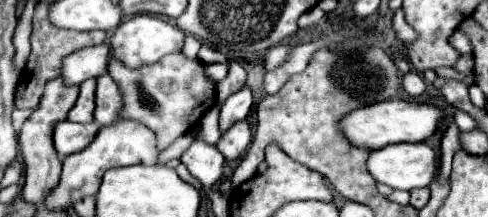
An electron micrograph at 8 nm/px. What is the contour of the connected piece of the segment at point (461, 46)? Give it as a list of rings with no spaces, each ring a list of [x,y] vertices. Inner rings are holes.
[[[456,30],[452,37],[450,38],[450,44],[461,54],[470,54],[472,53],[472,46],[469,39],[461,33],[459,30]]]

